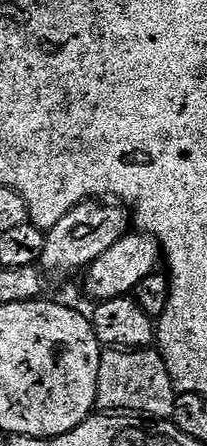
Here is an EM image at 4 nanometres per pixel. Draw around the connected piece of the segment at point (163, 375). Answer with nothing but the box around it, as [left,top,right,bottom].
[97,349,178,421]

